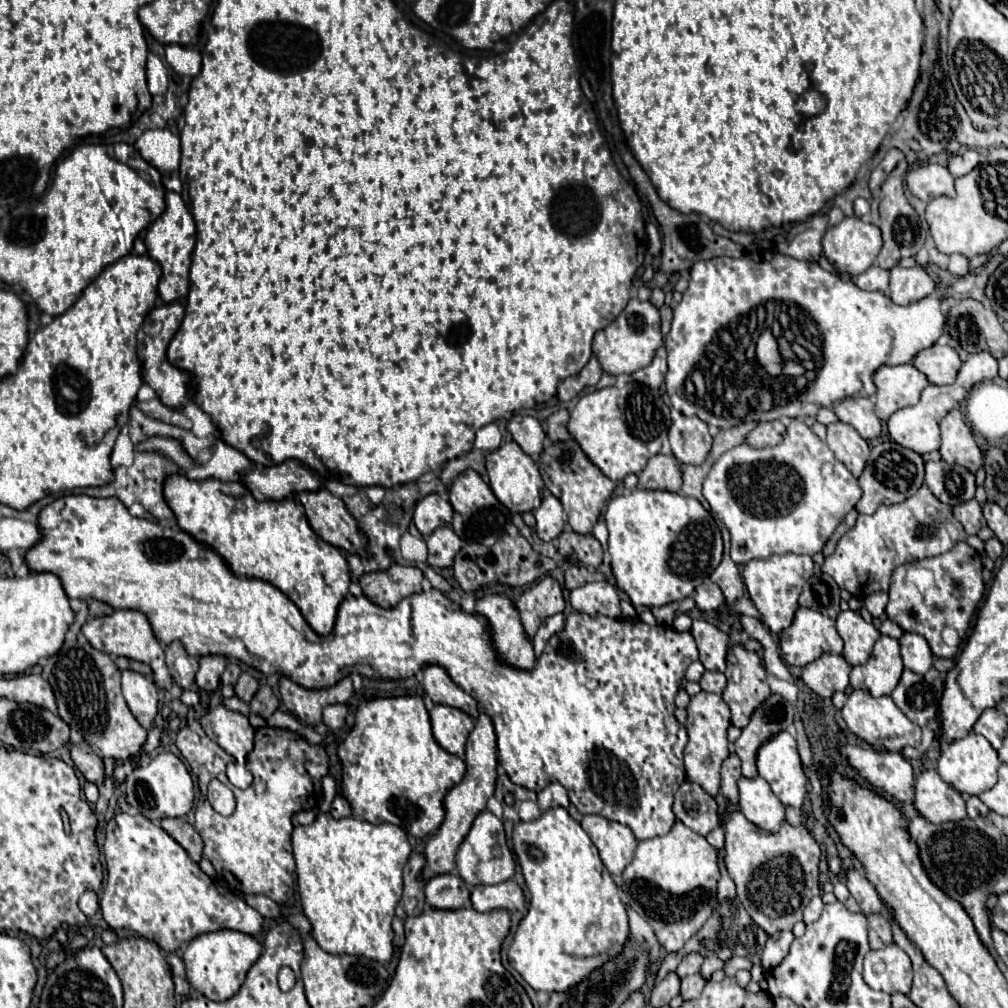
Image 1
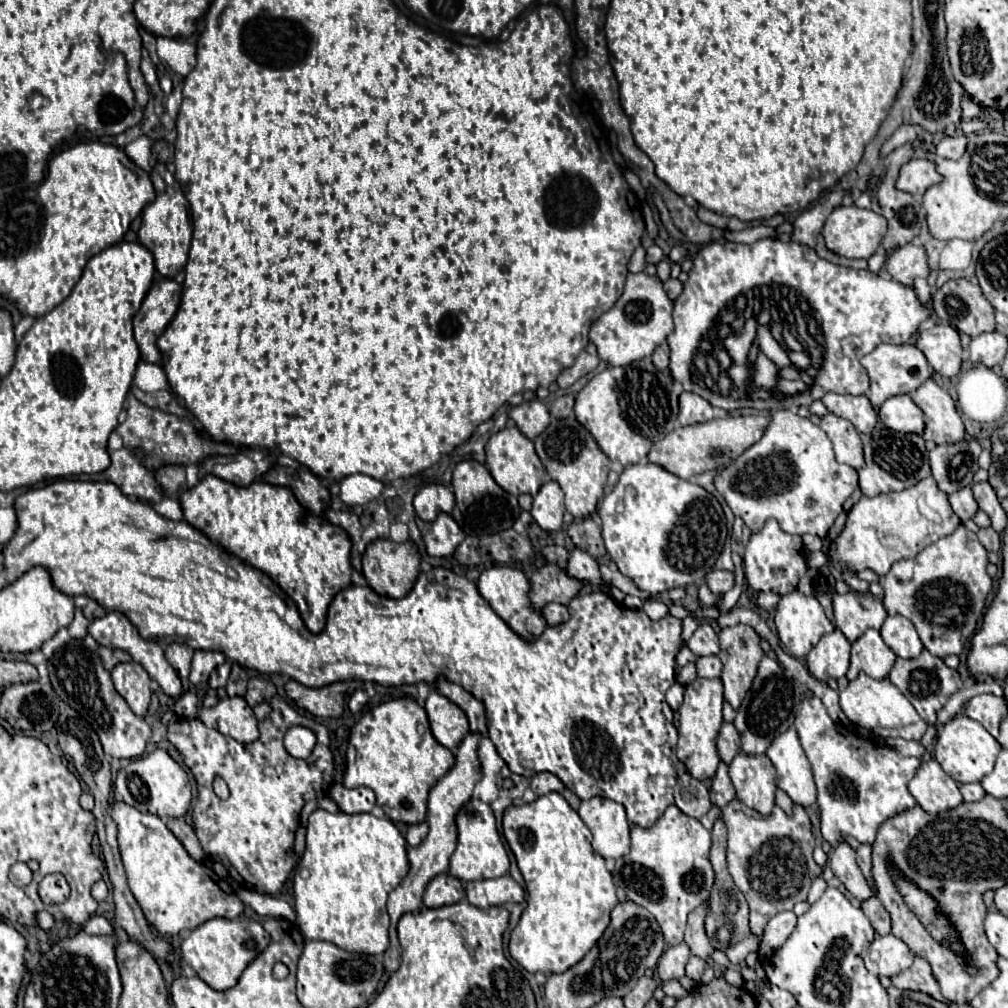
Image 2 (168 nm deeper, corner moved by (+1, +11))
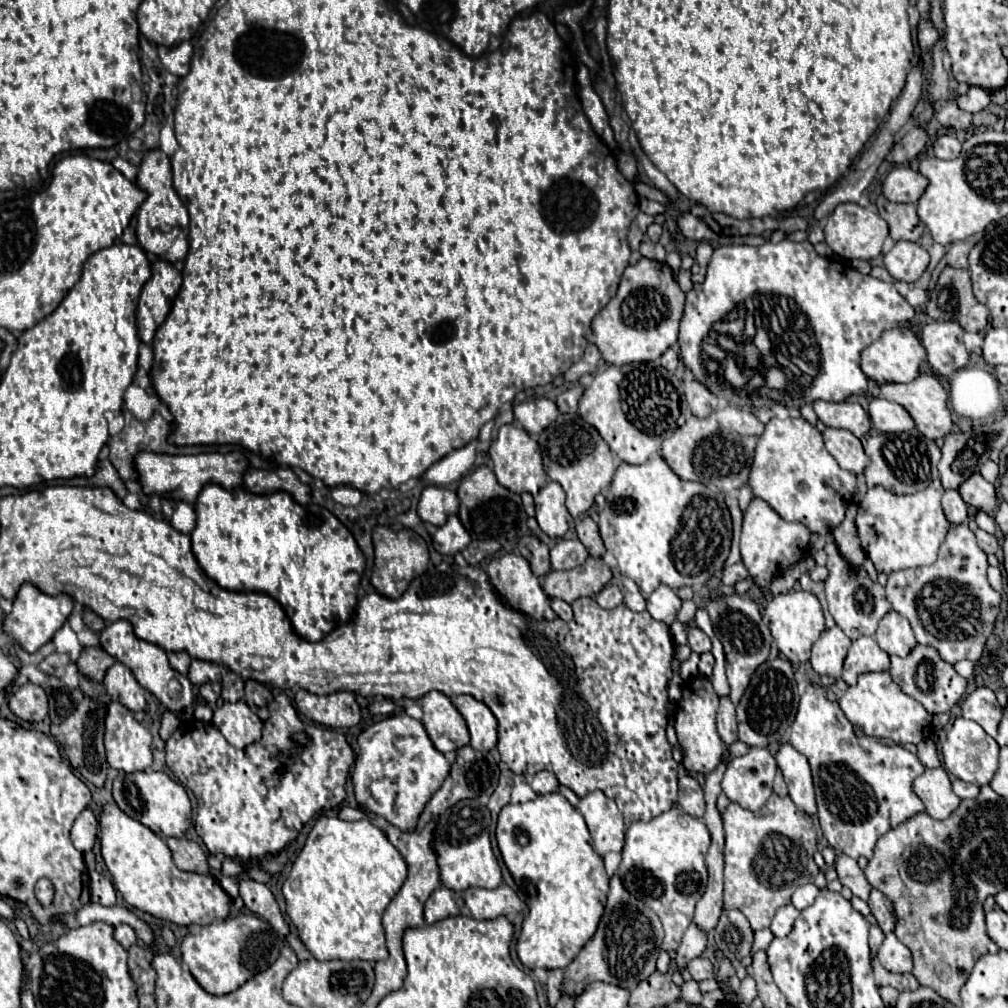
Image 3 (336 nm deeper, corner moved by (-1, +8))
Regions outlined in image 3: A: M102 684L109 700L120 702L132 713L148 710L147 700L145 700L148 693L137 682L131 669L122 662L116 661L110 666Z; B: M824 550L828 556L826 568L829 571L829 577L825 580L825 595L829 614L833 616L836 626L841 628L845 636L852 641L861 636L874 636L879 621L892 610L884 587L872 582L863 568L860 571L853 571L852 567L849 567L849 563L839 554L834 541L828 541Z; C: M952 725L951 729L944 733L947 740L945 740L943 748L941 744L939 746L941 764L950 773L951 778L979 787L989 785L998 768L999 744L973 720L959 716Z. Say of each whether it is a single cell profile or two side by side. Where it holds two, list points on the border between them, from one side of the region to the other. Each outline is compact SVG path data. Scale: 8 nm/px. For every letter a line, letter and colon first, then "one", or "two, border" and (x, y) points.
A: one
B: one
C: one

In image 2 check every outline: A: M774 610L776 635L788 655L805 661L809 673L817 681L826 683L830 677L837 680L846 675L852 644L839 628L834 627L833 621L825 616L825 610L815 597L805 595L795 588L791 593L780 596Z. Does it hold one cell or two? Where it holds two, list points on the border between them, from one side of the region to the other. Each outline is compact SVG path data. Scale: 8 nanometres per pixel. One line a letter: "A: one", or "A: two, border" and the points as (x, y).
A: two, border (835, 629), (825, 634), (808, 651), (804, 658), (805, 660)

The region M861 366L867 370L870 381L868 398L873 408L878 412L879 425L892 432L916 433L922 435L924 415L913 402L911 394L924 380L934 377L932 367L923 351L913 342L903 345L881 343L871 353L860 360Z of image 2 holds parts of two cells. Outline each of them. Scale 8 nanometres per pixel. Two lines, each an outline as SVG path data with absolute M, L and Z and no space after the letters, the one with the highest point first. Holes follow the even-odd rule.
M907 342L903 345L881 343L871 353L864 355L860 362L861 366L867 370L870 381L867 396L876 411L880 404L883 404L889 397L912 394L916 387L924 383L924 380L934 377L931 364L927 362L923 351L920 351L913 342Z
M911 394L889 397L877 410L879 425L892 432L922 435L924 415L913 402Z

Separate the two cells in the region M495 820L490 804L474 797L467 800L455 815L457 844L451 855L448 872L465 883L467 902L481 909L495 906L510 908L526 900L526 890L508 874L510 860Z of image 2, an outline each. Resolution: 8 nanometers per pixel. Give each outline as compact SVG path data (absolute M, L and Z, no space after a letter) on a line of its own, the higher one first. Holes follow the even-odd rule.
M472 797L456 811L456 849L451 855L448 872L461 882L497 879L508 874L510 860L497 832L497 825L490 804Z
M509 874L497 879L468 881L464 888L467 902L481 909L495 906L510 908L526 900L526 890Z

